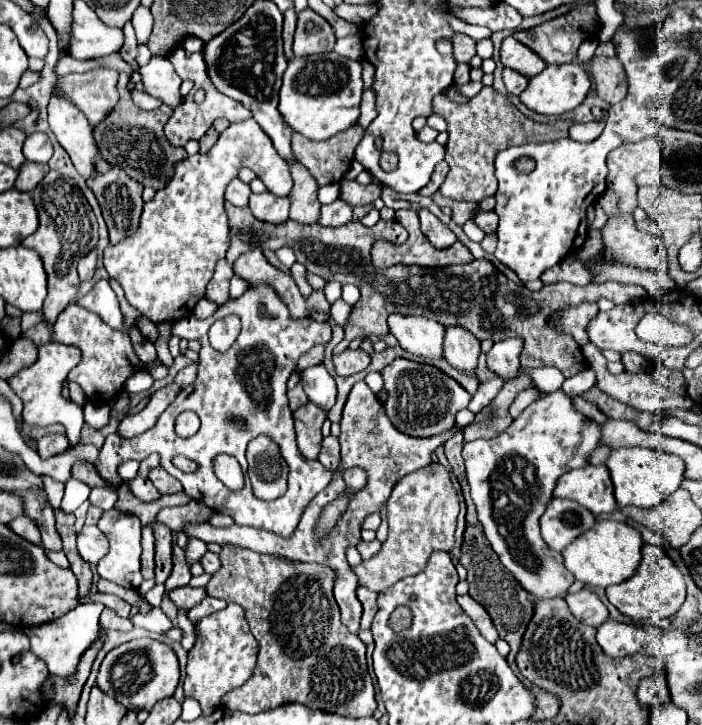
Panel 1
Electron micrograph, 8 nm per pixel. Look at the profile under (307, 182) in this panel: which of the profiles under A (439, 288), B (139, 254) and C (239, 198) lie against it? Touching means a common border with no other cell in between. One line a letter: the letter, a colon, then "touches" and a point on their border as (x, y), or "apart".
A: touches (302, 223)
B: touches (291, 178)
C: apart

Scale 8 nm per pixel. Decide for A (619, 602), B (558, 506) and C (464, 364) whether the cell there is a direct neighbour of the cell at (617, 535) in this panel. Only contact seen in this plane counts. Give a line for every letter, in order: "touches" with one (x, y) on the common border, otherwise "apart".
A: touches (628, 578)
B: touches (579, 535)
C: apart

